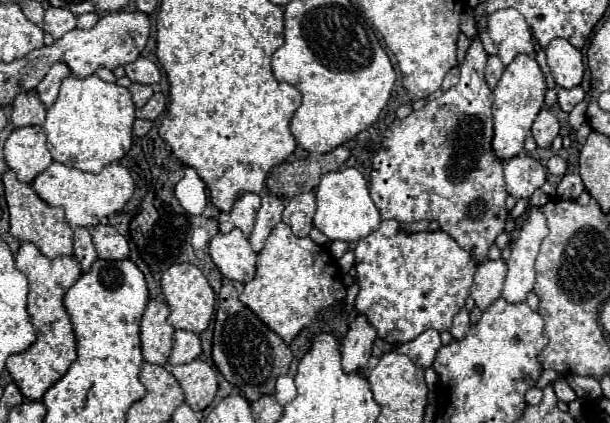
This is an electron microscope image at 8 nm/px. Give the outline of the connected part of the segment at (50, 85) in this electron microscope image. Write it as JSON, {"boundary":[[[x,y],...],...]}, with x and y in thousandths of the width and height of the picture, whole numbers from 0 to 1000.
{"boundary":[[[93,147],[93,151],[84,156],[84,165],[77,170],[77,180],[74,180],[74,184],[67,189],[67,199],[61,203],[61,227],[64,227],[64,236],[67,236],[77,255],[93,236],[93,227],[97,227],[97,203],[100,203],[103,184],[110,184],[113,175],[116,175],[113,161],[110,161],[107,151]]]}

